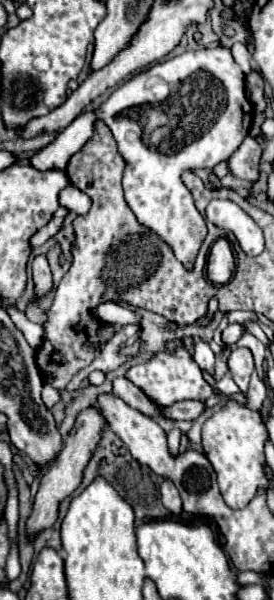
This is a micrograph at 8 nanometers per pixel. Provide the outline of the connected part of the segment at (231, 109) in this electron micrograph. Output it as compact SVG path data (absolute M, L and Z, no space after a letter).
M221 45L187 51L137 73L117 87L95 111L81 113L55 141L31 155L31 165L39 171L65 171L69 157L93 137L97 121L103 121L111 129L123 153L125 201L137 221L157 233L185 269L193 269L207 227L192 194L181 181L181 173L227 161L247 137L253 121L253 105L245 91L245 73L233 61L231 51Z

